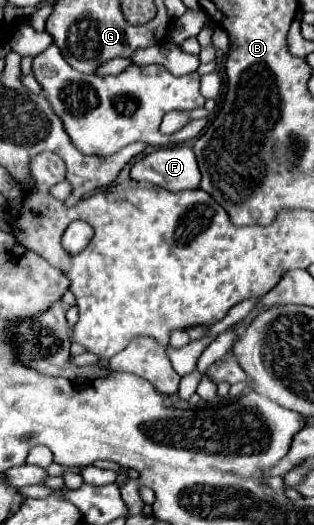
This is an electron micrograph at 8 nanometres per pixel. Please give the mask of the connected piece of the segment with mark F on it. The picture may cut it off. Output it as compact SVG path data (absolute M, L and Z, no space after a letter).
M189 145L163 147L145 155L130 171L134 181L147 181L167 191L183 191L199 187L199 167Z

